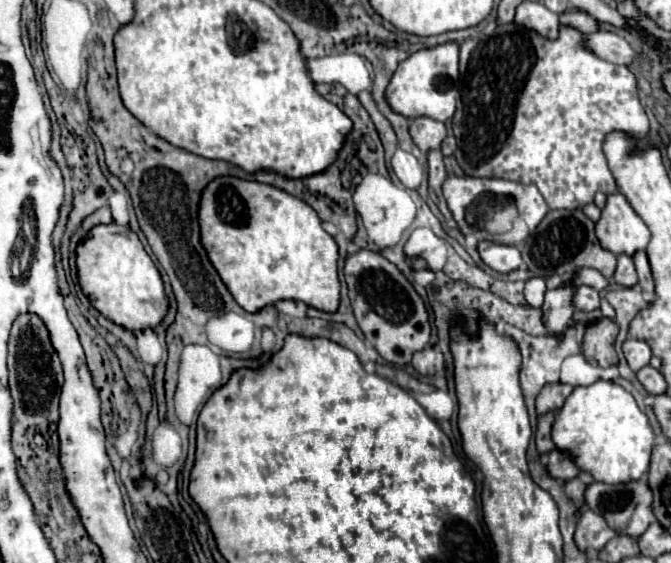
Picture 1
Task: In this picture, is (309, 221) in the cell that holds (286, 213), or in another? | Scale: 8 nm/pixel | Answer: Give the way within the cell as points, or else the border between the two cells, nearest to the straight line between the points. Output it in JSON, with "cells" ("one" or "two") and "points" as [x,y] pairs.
{"cells":"one","points":[[299,211]]}

